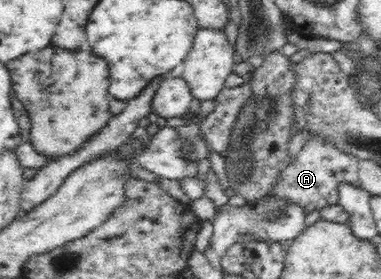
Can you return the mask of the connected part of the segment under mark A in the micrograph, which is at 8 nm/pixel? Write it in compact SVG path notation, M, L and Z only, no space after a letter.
M311 139L305 143L297 157L280 171L279 183L272 185L269 195L281 197L287 204L300 205L307 215L319 207L329 208L331 205L338 205L341 185L362 187L358 180L358 163L359 159L343 153L334 145L324 145L320 139Z

